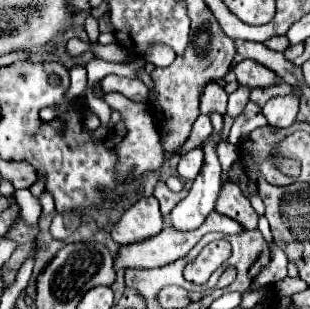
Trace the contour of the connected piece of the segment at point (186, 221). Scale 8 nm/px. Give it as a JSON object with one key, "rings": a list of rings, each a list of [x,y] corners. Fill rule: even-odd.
{"rings":[[[211,113],[211,123],[215,137],[207,139],[203,145],[203,167],[195,177],[189,195],[167,217],[167,223],[179,231],[201,227],[205,217],[215,209],[215,201],[221,191],[221,163],[217,159],[217,145],[221,141],[223,117],[219,113]]]}

